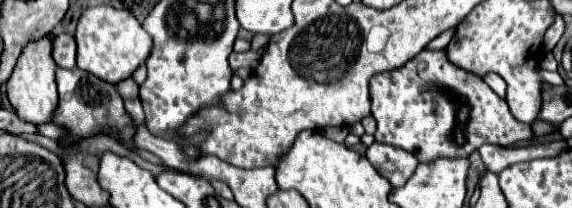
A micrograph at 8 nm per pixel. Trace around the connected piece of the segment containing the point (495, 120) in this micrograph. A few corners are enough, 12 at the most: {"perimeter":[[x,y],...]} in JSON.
{"perimeter":[[429,71],[371,79],[375,141],[419,161],[511,147],[533,129],[487,83]]}

